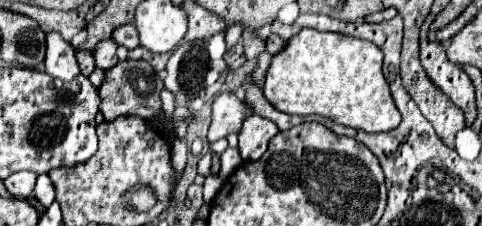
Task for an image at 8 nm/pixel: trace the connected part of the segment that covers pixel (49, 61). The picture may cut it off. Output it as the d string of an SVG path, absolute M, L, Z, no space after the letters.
M56 32L46 34L46 58L44 58L44 68L50 76L60 78L60 80L72 80L74 76L80 74L78 62L76 62L76 50L62 40Z

